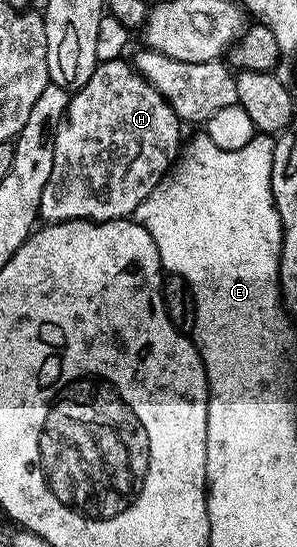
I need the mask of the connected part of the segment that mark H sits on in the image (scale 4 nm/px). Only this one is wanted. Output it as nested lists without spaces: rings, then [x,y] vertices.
[[[128,60],[100,62],[91,75],[91,79],[87,79],[87,83],[83,83],[83,87],[70,96],[69,110],[65,112],[65,120],[57,126],[57,138],[53,140],[51,179],[47,179],[47,187],[43,187],[39,210],[40,220],[52,223],[55,221],[119,221],[132,218],[139,203],[143,203],[143,199],[147,199],[147,195],[151,195],[153,188],[161,184],[163,178],[170,172],[171,166],[176,162],[179,150],[183,145],[181,128],[183,128],[183,122],[180,117],[175,115],[175,111],[169,106],[167,99],[163,99],[163,95],[159,95],[159,91],[151,83],[147,83],[147,79],[143,79],[143,75],[138,73]]]

